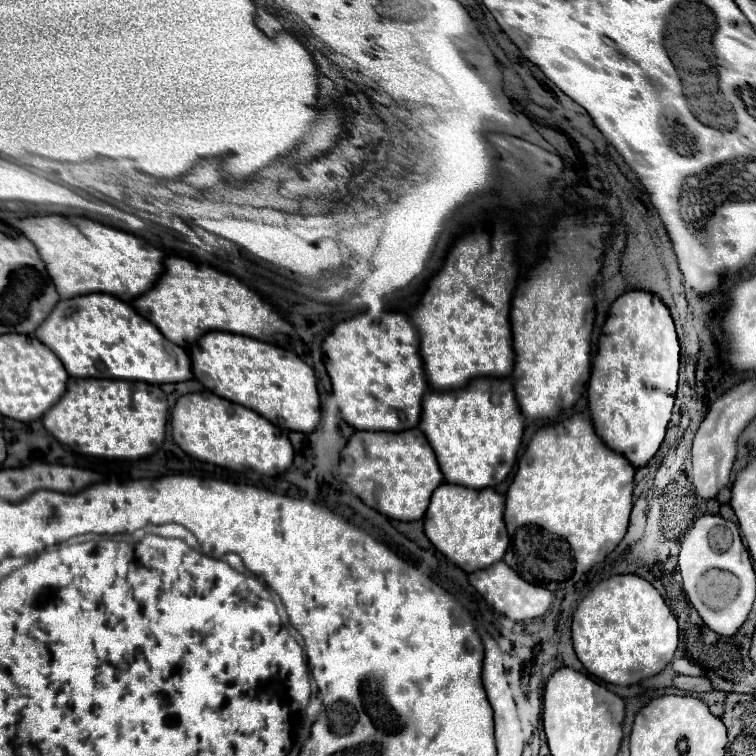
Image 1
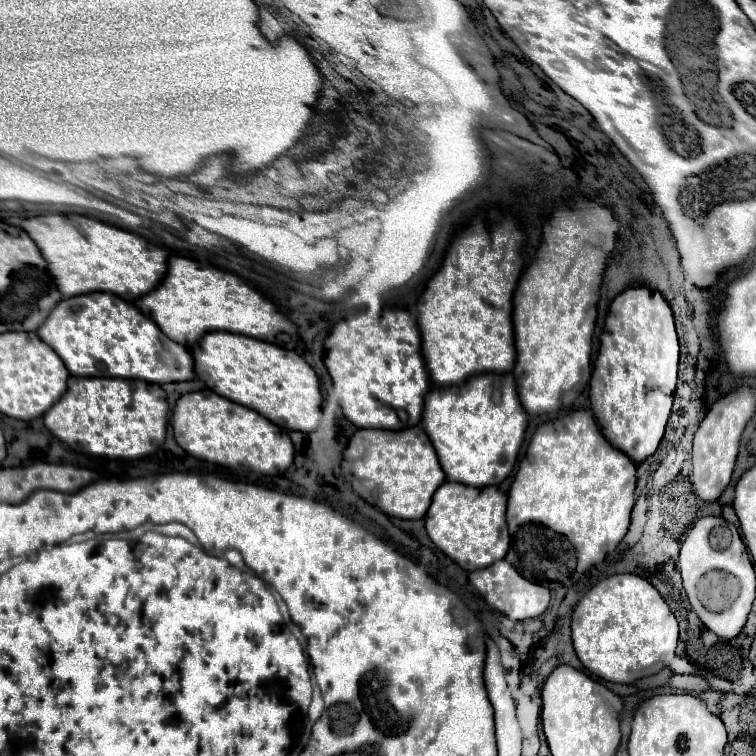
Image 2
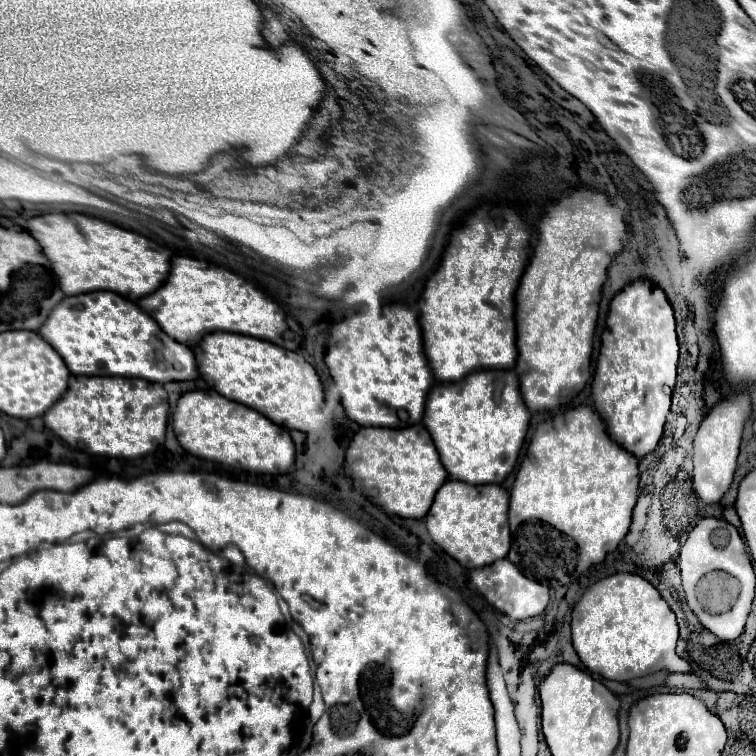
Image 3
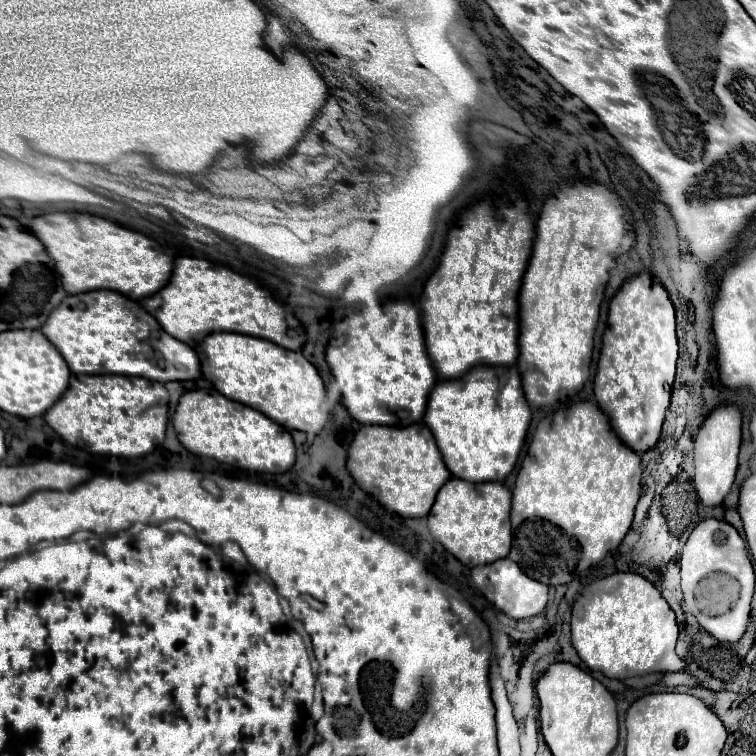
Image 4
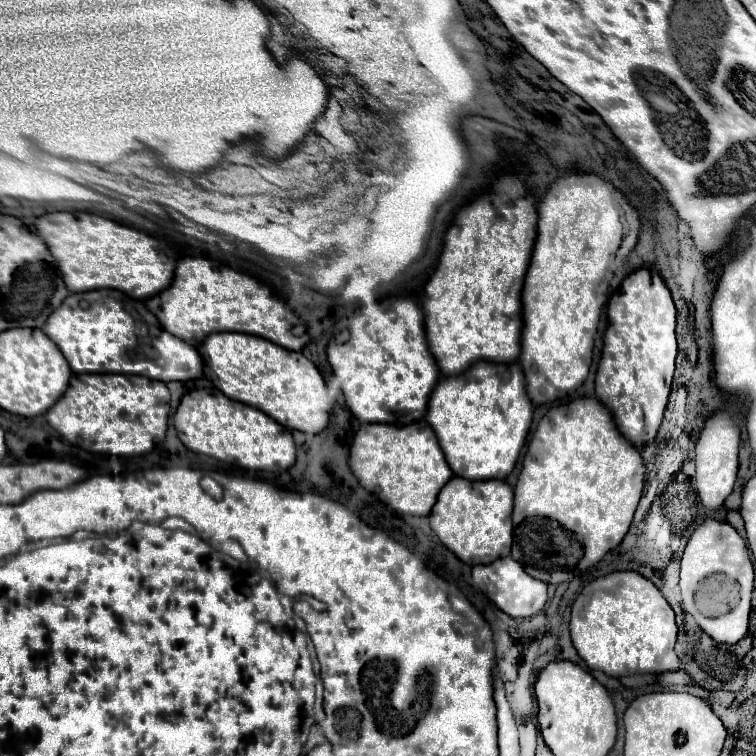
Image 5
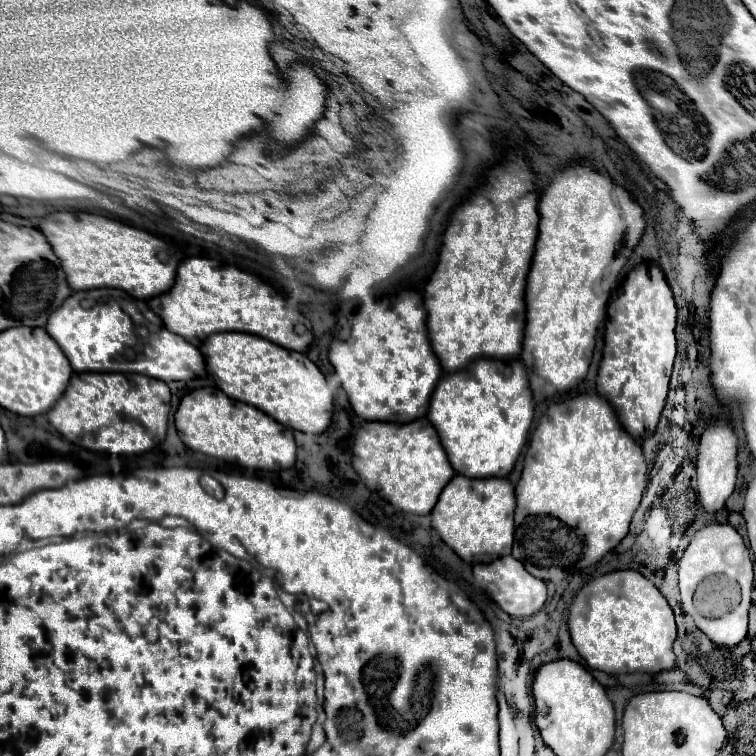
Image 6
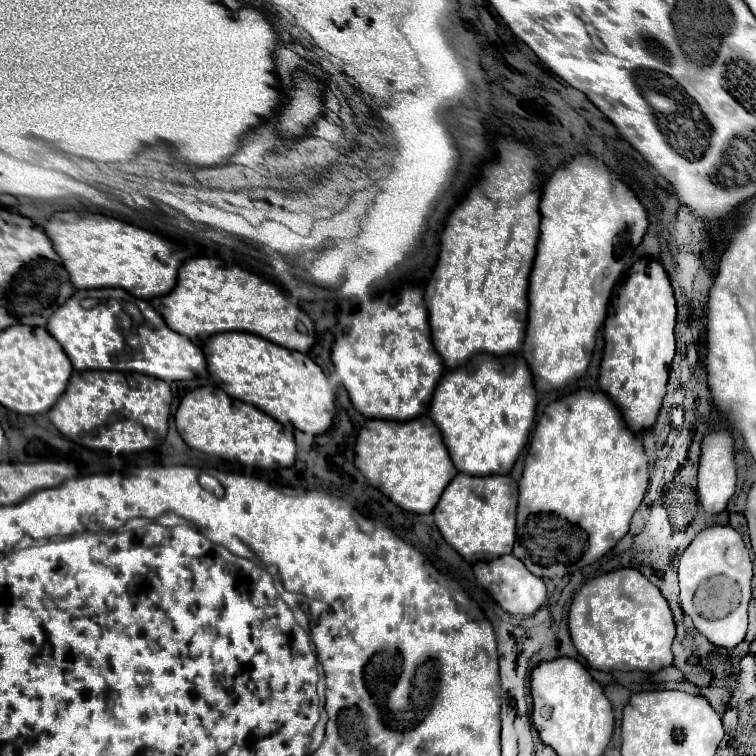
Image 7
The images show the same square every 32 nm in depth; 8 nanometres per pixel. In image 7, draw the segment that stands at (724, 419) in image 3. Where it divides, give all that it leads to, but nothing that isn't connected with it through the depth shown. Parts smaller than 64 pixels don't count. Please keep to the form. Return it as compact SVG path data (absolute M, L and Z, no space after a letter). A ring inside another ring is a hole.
M710 432L702 442L698 468L698 498L708 514L726 510L728 500L736 490L734 468L734 438L730 432Z

